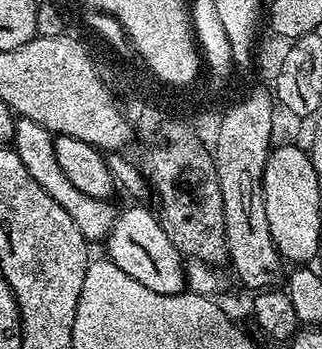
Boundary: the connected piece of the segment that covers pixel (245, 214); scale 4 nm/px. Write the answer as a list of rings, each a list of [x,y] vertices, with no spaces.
[[[257,87],[254,91],[247,92],[234,107],[226,109],[225,116],[222,117],[221,124],[217,127],[217,151],[215,149],[212,152],[214,165],[217,167],[219,189],[222,190],[228,262],[231,265],[233,263],[233,271],[237,274],[238,281],[243,286],[250,287],[250,292],[253,293],[276,288],[283,279],[283,271],[281,275],[283,260],[273,243],[271,225],[267,225],[267,209],[261,184],[261,178],[265,172],[265,162],[269,160],[271,150],[271,123],[274,106],[274,96],[270,92],[268,95],[263,88]]]

